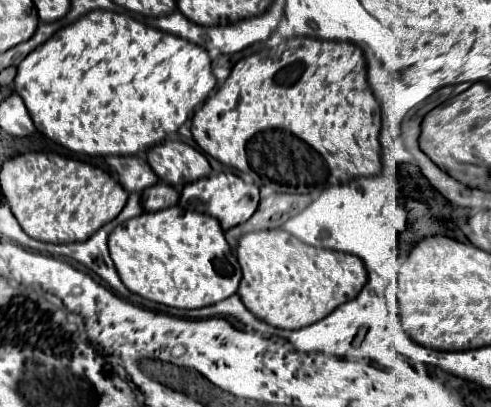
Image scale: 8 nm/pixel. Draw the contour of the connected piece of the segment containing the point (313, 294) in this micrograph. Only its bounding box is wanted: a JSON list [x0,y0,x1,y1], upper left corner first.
[237,229,367,329]

